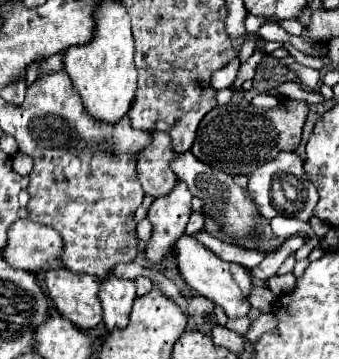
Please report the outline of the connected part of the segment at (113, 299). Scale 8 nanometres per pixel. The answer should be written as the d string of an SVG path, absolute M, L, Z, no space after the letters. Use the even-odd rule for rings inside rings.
M108 276L100 286L100 302L104 308L106 330L126 328L132 304L136 300L136 282Z

